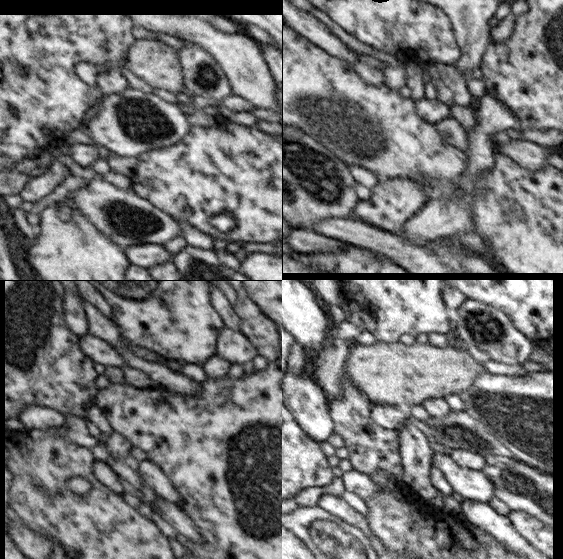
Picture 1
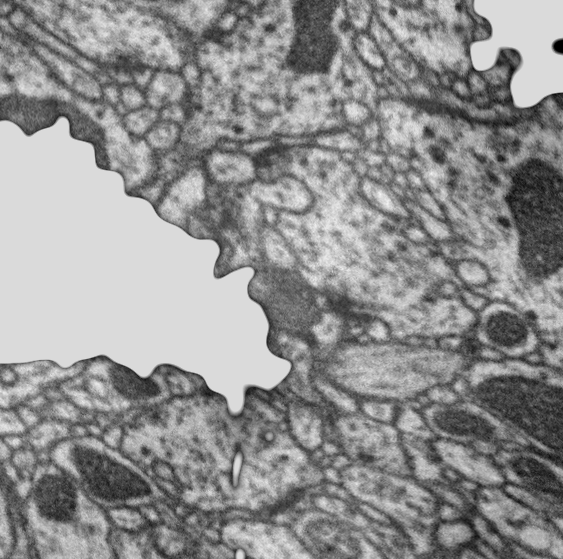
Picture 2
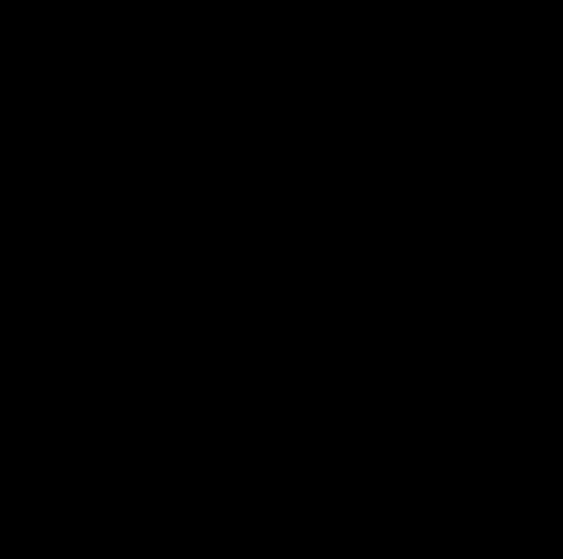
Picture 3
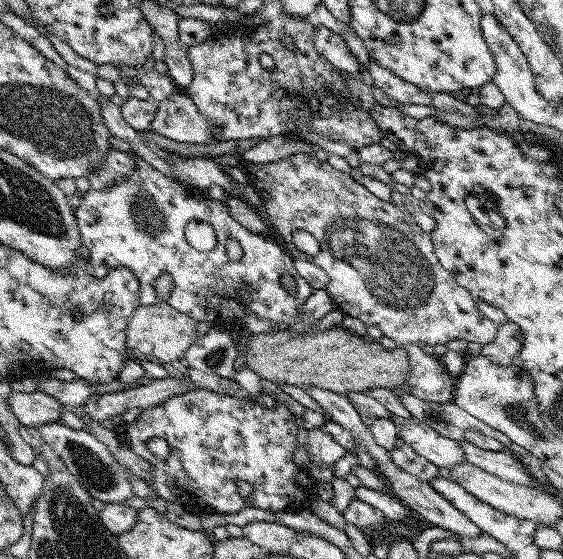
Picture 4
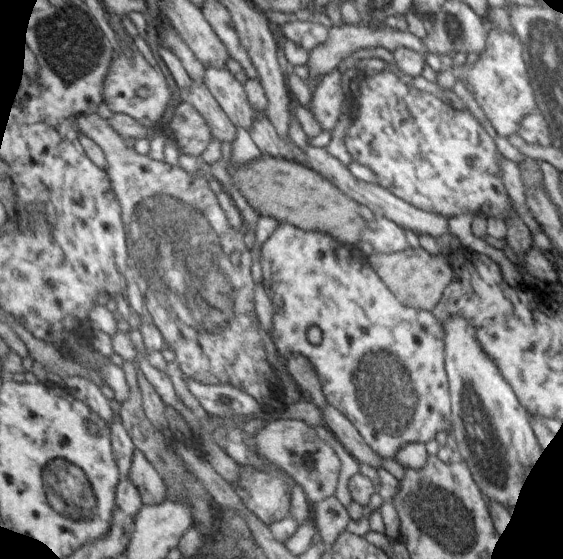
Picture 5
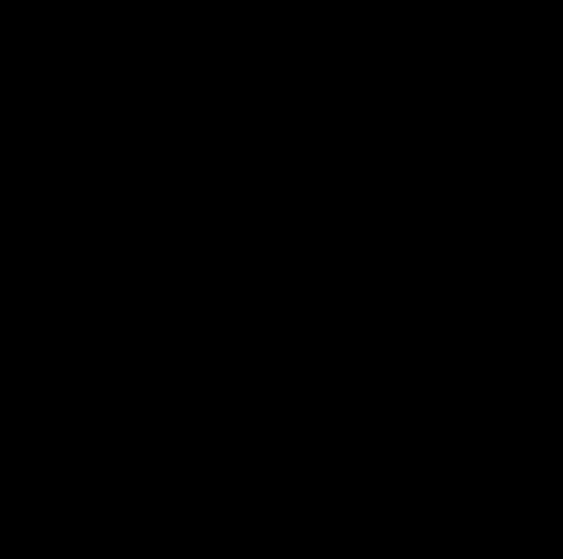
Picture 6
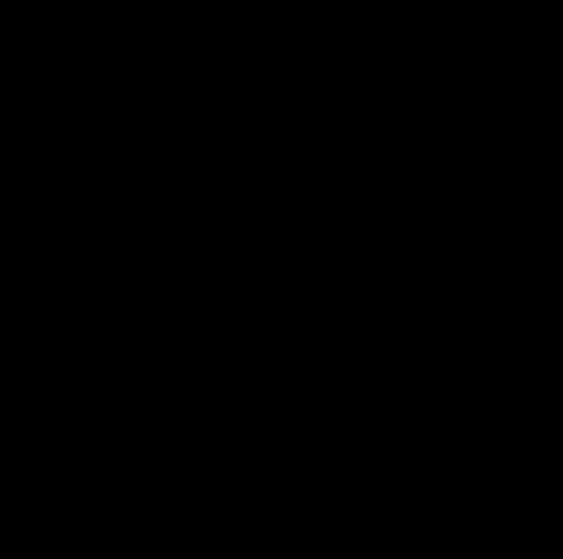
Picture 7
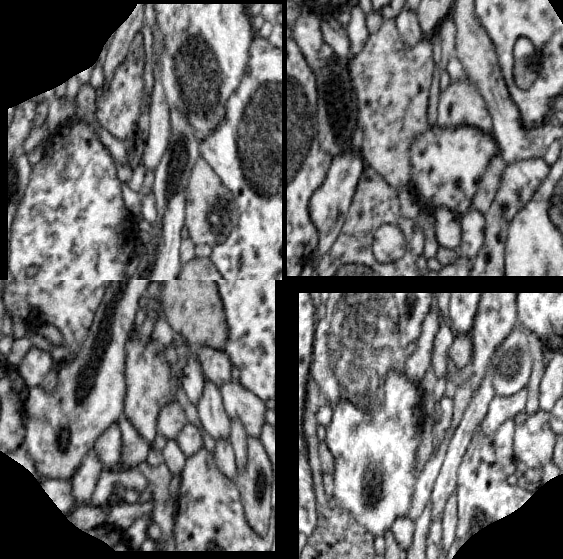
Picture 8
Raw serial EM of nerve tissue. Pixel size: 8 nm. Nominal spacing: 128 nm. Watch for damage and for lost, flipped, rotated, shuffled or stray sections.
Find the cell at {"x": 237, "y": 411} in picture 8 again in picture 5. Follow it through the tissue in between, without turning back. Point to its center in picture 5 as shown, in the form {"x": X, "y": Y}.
{"x": 222, "y": 127}

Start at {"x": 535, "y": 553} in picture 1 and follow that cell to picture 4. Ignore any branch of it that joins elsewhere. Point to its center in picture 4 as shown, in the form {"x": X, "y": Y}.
{"x": 517, "y": 534}

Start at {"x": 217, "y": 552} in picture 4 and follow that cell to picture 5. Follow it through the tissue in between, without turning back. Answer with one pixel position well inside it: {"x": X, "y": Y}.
{"x": 341, "y": 41}

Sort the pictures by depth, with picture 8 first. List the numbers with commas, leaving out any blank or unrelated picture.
8, 5, 4, 2, 1

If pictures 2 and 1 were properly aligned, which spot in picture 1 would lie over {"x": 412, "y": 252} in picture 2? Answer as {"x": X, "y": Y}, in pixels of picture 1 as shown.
{"x": 137, "y": 526}

